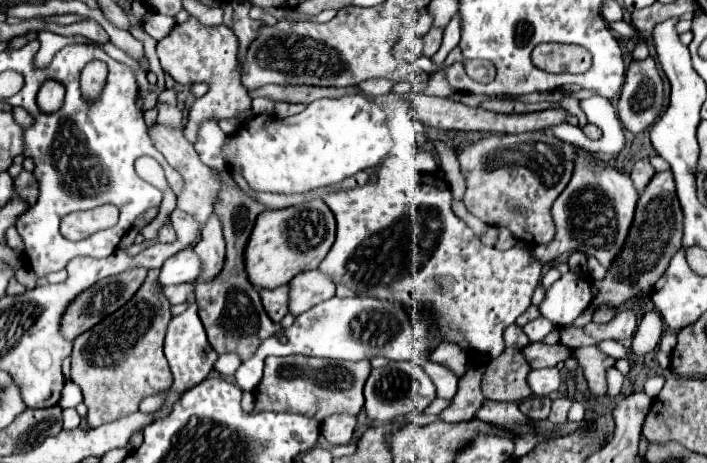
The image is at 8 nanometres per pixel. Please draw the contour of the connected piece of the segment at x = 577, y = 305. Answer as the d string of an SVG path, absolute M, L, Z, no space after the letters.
M566 272L546 290L546 296L538 308L540 314L554 326L568 326L588 308L590 300L592 292L588 282L580 274Z

